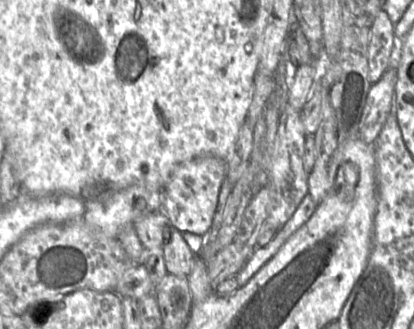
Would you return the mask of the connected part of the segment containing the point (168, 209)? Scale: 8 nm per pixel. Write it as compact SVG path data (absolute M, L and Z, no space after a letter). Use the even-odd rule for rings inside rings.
M217 157L197 158L183 162L175 168L162 194L162 210L175 229L197 235L205 235L209 232L227 171L227 163Z

